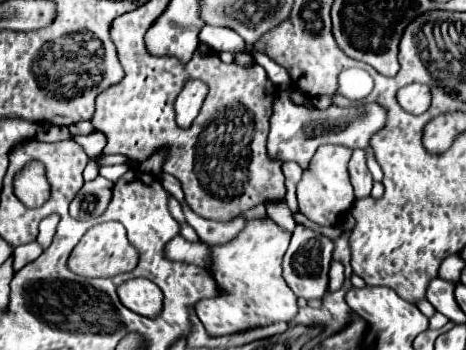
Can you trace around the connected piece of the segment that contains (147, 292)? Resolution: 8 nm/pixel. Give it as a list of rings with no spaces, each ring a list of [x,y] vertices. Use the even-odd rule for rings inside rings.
[[[148,279],[128,280],[118,287],[117,294],[123,305],[142,317],[156,317],[162,311],[164,295]]]

